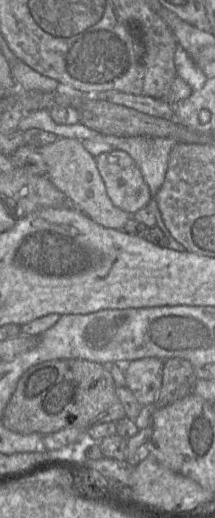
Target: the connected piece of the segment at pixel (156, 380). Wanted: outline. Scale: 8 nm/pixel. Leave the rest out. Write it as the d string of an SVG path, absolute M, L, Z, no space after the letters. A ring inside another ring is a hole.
M147 357L131 361L125 370L126 386L142 406L152 406L162 384L164 360Z

